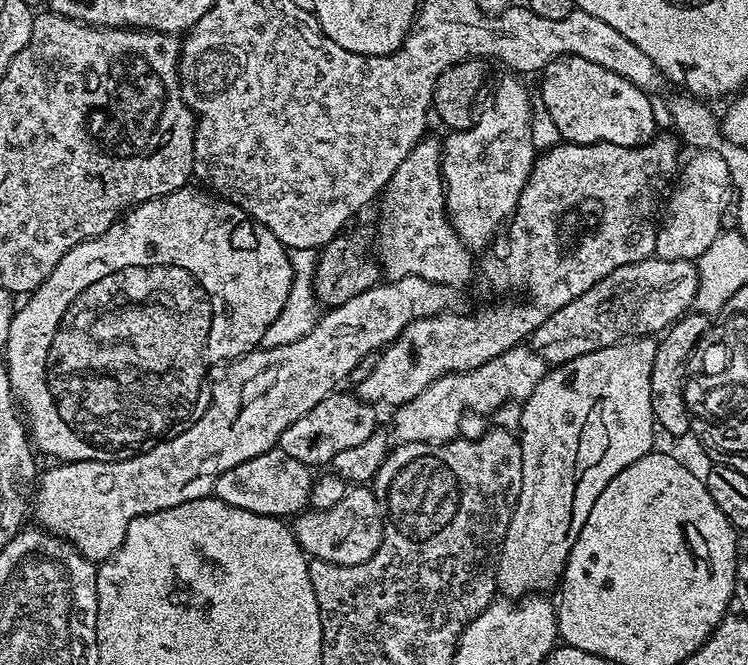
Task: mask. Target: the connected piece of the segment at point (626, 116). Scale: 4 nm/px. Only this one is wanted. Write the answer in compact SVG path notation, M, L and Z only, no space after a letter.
M560 56L543 68L540 78L538 95L546 102L550 118L554 118L561 141L634 148L657 135L656 112L648 101L649 93L606 66L581 56Z

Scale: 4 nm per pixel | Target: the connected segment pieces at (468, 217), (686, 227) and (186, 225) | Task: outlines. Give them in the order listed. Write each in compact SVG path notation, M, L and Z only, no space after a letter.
M504 74L500 81L496 84L496 93L492 96L492 108L488 108L484 113L477 115L470 127L462 128L451 133L452 136L447 141L446 139L442 144L442 177L444 180L444 190L446 193L446 204L450 212L450 219L452 222L453 228L455 228L456 233L459 234L461 240L468 245L469 249L477 250L476 248L487 249L489 245L493 243L492 235L496 231L499 233L501 229L507 225L508 221L512 218L512 211L516 209L516 203L518 198L522 194L522 190L526 186L528 181L528 175L532 173L532 166L536 162L536 157L538 155L538 149L535 148L532 144L532 96L528 88L523 84L521 77L516 74Z
M714 150L697 151L692 155L694 156L689 161L687 159L681 167L676 185L667 199L661 224L657 227L654 254L659 260L697 261L721 233L720 216L732 188L729 166L724 157Z
M185 186L156 200L137 204L127 215L111 224L101 236L74 245L64 255L62 262L58 262L58 266L54 266L52 273L41 282L40 287L25 299L28 301L24 308L22 304L12 317L6 349L8 377L14 396L26 417L31 443L39 451L41 448L46 455L53 456L53 461L93 460L99 464L109 464L115 460L128 460L139 452L150 450L170 436L182 434L194 422L198 422L198 418L202 418L208 403L212 401L211 391L207 387L199 388L196 385L203 382L208 368L231 362L249 351L250 345L259 345L262 334L270 330L270 326L286 306L294 275L289 249L285 248L269 228L247 216L237 204L219 199L204 190L191 192L190 189L191 187Z

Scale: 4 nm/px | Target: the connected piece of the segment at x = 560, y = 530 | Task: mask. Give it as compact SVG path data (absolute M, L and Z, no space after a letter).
M651 335L638 336L631 340L621 340L614 346L606 346L602 350L594 350L590 354L582 354L565 364L557 364L549 367L544 376L534 386L534 390L528 395L527 400L523 401L520 412L520 428L518 439L522 450L522 482L520 483L520 497L516 503L516 513L512 516L510 526L506 530L504 546L500 549L499 557L496 561L496 587L501 593L504 592L508 598L524 598L529 594L540 594L557 583L563 577L564 566L568 562L568 555L574 550L574 542L578 542L578 534L582 534L582 526L586 526L586 518L590 518L590 510L594 510L594 502L598 502L598 494L606 490L606 486L630 462L638 462L638 458L648 455L653 451L652 444L658 437L658 425L656 415L652 409L652 390L650 388L650 378L652 377L652 367L656 357L657 341Z

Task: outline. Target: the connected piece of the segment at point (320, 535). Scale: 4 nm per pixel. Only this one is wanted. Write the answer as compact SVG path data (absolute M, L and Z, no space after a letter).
M349 487L342 502L329 508L308 510L295 517L294 535L300 549L313 561L342 566L361 564L376 553L384 537L382 505L371 487Z

